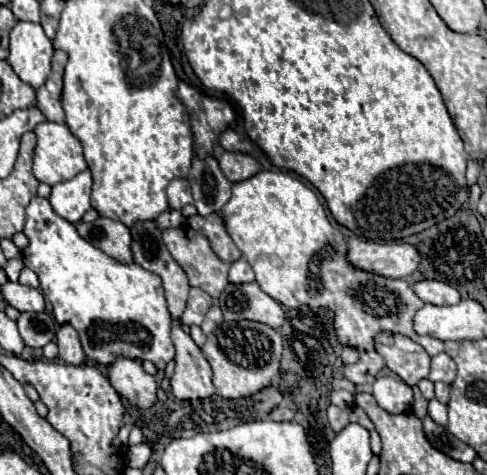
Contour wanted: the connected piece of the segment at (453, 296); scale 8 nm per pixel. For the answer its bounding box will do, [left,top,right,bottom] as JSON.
[413,279,461,305]

